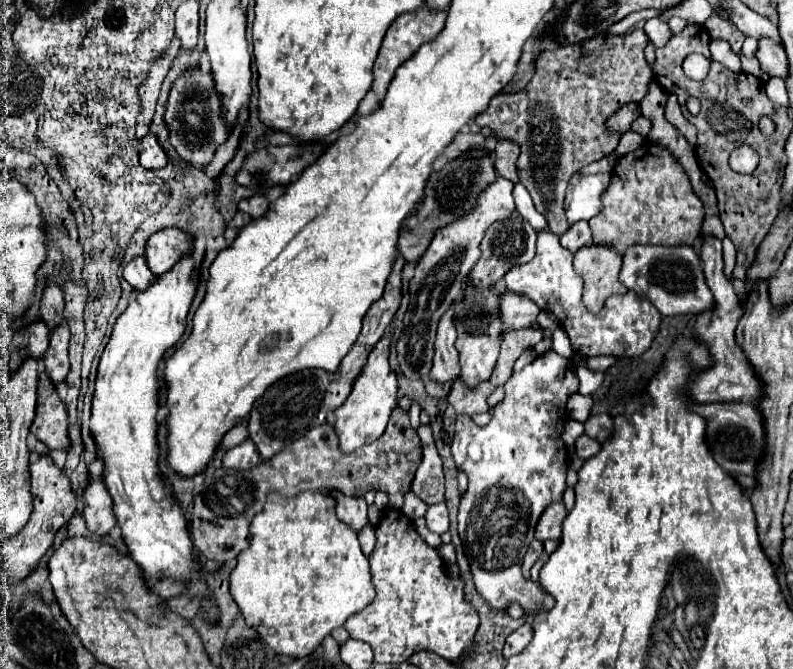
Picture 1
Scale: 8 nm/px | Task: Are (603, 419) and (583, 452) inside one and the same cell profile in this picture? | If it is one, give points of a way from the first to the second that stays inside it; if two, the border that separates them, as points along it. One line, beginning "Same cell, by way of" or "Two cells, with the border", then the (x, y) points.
Two cells, with the border (584, 434), (591, 436), (593, 439), (599, 441), (599, 443), (602, 443)

